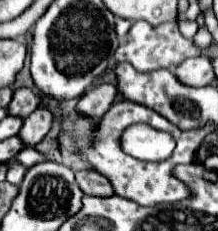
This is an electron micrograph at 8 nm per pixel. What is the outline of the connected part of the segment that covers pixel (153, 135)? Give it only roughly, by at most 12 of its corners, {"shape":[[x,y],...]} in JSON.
{"shape":[[132,124],[120,136],[126,154],[166,160],[174,138],[152,126]]}

